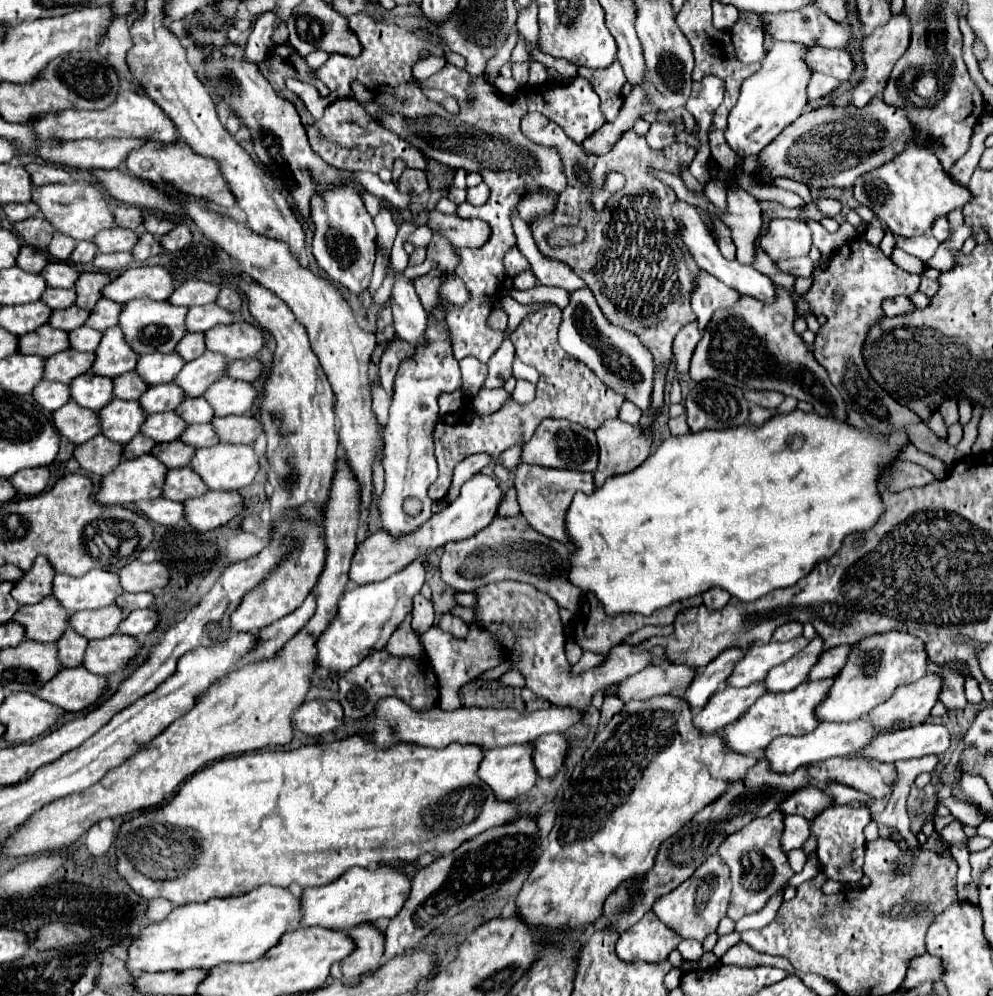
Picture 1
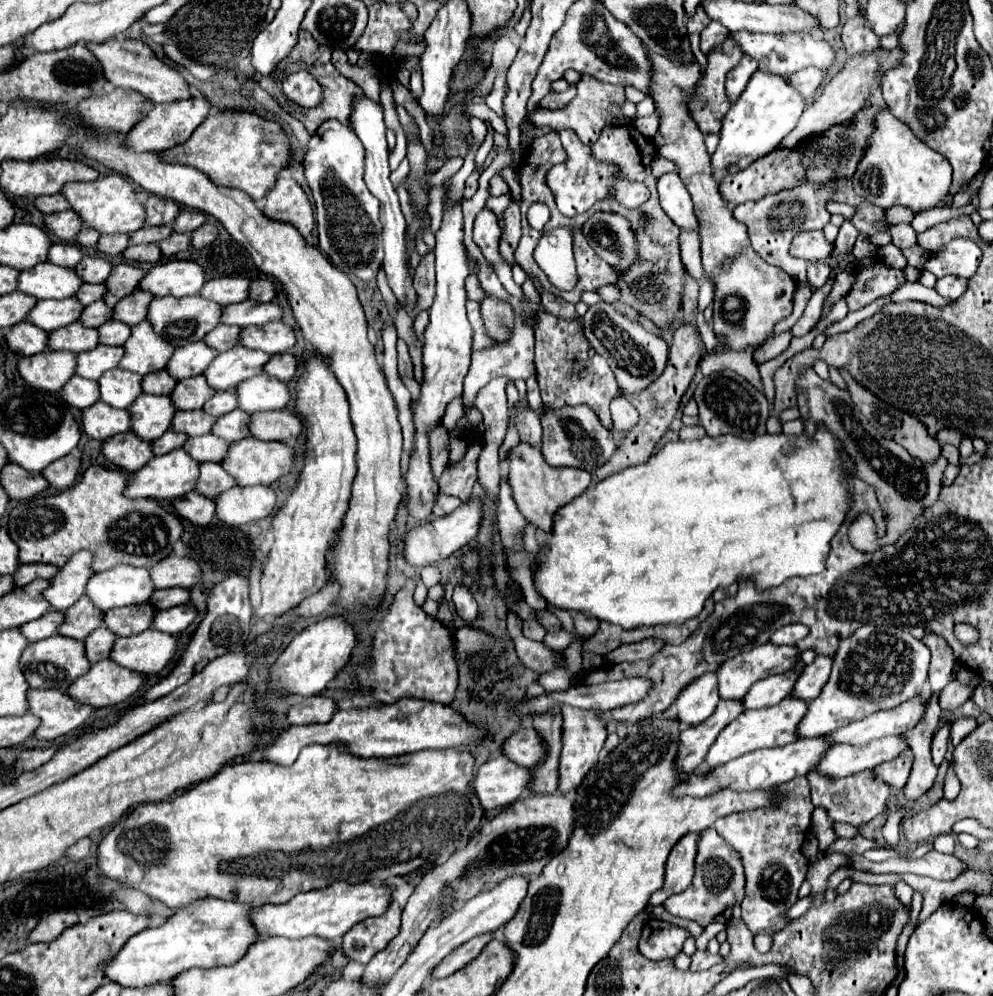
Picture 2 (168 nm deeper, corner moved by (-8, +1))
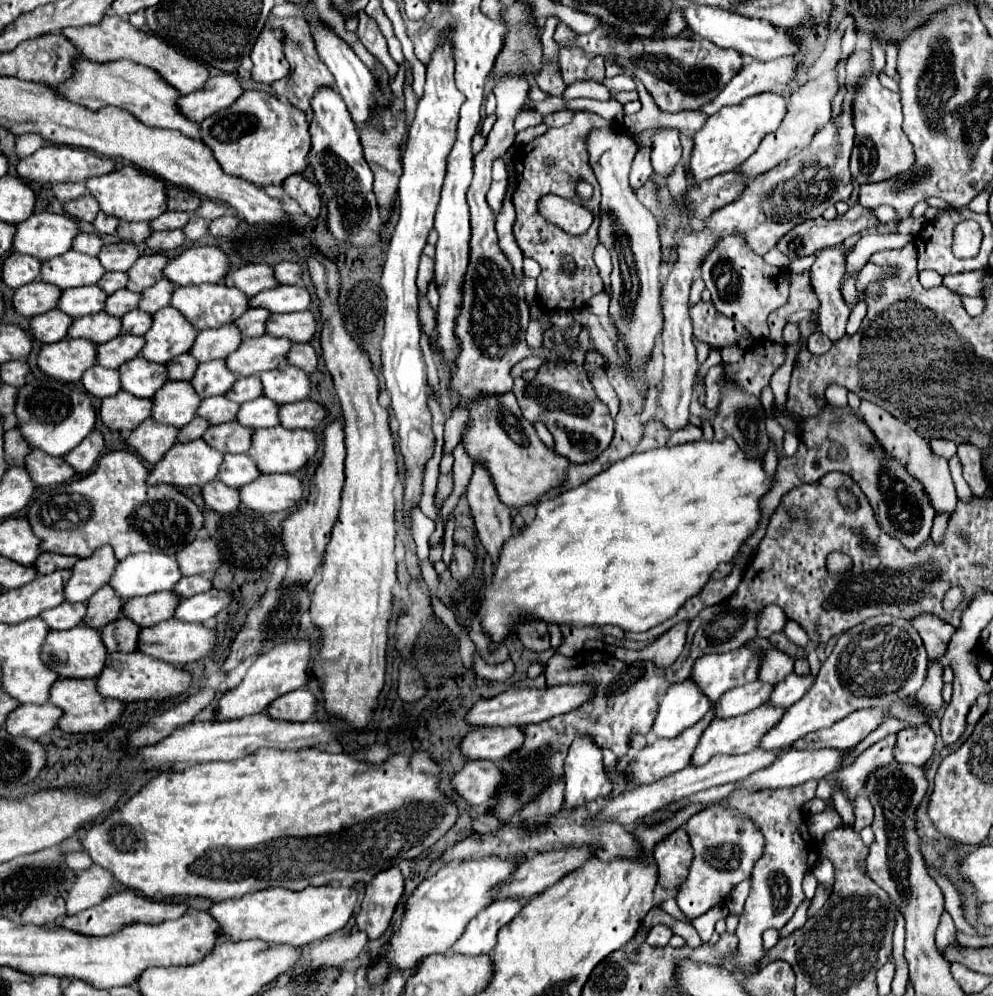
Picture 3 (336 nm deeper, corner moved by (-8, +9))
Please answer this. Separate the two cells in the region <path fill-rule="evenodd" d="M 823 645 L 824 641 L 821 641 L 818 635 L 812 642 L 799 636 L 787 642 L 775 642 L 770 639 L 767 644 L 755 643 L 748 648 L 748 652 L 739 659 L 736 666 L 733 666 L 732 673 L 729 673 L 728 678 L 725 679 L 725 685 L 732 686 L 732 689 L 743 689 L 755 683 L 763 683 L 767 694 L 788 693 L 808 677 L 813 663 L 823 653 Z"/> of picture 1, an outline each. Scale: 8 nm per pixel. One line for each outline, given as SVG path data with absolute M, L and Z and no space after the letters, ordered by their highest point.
M816 635L812 642L809 642L791 660L783 662L783 664L779 664L779 666L769 670L763 682L765 693L788 693L790 690L796 689L796 686L805 681L813 663L823 653L823 645L824 641L821 641L821 637Z
M803 636L787 642L770 639L767 644L755 643L733 666L732 673L725 679L725 685L732 686L732 689L743 689L755 683L763 683L769 670L791 660L808 644Z

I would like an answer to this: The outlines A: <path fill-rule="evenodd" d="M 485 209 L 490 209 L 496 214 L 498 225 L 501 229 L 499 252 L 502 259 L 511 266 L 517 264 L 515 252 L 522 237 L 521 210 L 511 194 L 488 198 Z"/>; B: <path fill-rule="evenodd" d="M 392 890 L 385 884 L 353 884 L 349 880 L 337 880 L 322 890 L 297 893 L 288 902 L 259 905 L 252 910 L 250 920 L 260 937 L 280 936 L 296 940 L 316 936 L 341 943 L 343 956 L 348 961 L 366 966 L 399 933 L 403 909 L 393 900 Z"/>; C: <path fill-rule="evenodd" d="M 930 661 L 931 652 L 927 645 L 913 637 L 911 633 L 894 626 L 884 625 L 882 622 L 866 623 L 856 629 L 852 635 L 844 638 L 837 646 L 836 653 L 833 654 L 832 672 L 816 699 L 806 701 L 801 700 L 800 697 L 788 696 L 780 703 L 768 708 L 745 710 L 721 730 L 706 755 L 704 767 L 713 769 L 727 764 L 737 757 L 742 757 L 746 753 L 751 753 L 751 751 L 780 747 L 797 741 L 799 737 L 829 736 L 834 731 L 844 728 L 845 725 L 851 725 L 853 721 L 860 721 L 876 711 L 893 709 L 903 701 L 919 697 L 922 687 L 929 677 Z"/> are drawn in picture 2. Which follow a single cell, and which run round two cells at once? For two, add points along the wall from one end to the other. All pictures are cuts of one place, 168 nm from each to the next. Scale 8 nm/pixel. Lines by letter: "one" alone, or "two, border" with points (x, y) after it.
A: two, border (511, 198), (502, 213), (502, 232)
B: two, border (392, 899), (387, 910), (382, 915), (371, 916), (360, 921), (339, 940), (340, 942)
C: two, border (811, 701), (799, 721), (796, 730), (799, 736)

